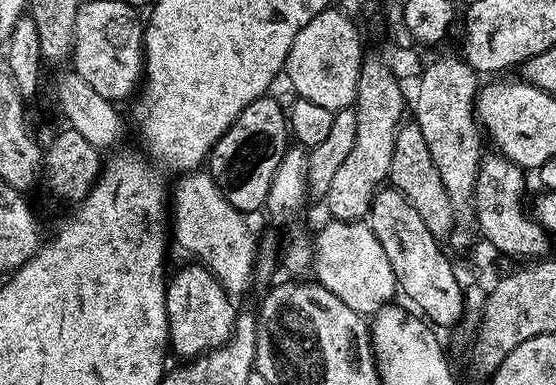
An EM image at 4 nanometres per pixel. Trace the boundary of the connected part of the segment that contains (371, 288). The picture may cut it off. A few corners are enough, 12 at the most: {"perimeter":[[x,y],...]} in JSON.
{"perimeter":[[326,220],[318,285],[372,315],[399,286],[365,221]]}

